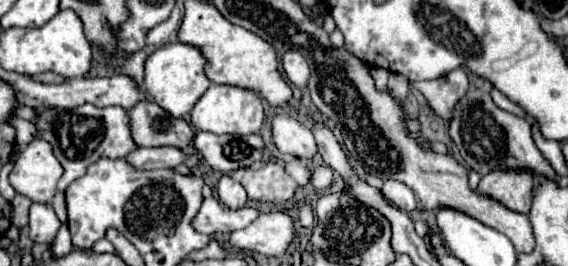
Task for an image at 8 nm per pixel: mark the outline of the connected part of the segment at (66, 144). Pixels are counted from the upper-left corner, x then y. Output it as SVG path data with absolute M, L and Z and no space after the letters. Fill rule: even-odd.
M83 104L83 106L77 106L73 110L67 112L67 116L75 116L77 120L79 118L85 118L87 122L93 124L95 130L79 130L79 132L73 132L69 128L59 128L55 126L57 120L61 120L61 112L55 110L55 108L47 108L47 110L39 110L37 112L37 138L45 140L51 144L57 160L61 162L63 166L63 176L59 180L59 190L65 192L65 188L79 176L83 176L89 168L91 162L95 162L97 158L105 156L105 158L125 158L131 150L135 150L137 146L133 144L133 138L129 136L129 116L123 112L121 106L107 106L107 108L97 108L93 104Z

